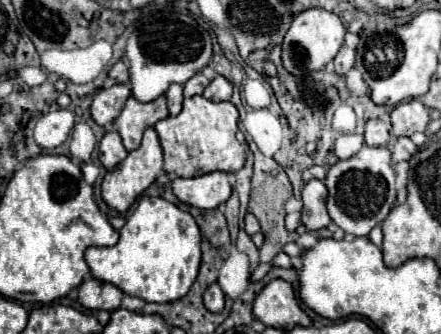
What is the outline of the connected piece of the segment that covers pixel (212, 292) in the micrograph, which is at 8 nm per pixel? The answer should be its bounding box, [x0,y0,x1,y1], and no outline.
[203,283,225,313]

